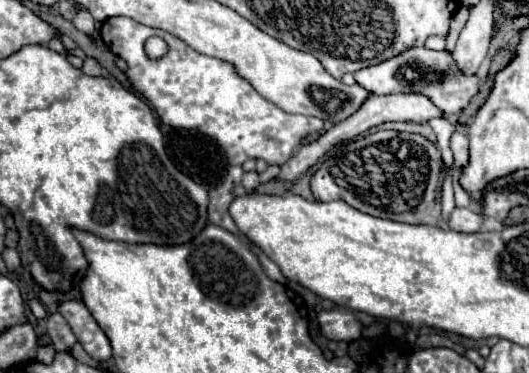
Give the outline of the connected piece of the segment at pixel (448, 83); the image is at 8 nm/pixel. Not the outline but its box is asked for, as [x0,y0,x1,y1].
[354,47,480,115]

